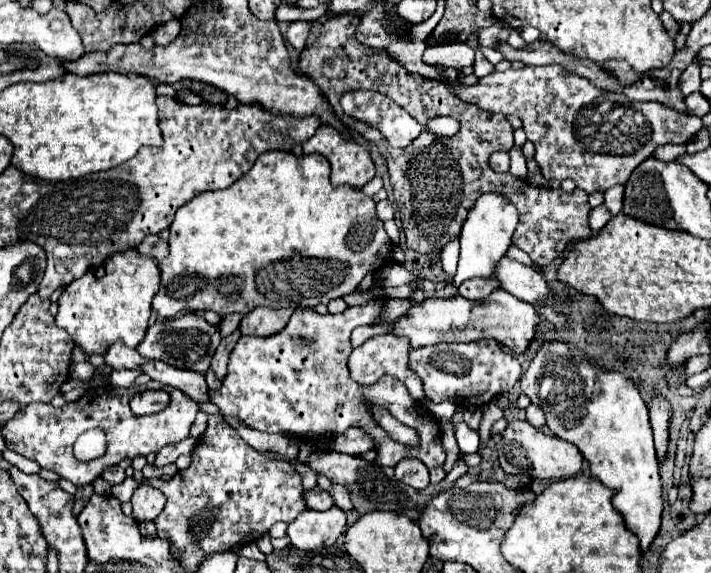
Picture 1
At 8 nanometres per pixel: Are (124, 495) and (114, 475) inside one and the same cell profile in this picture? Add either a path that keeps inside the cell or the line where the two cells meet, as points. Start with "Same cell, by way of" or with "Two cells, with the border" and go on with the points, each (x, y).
Two cells, with the border (112, 486), (123, 483), (124, 479), (126, 479), (127, 477)

